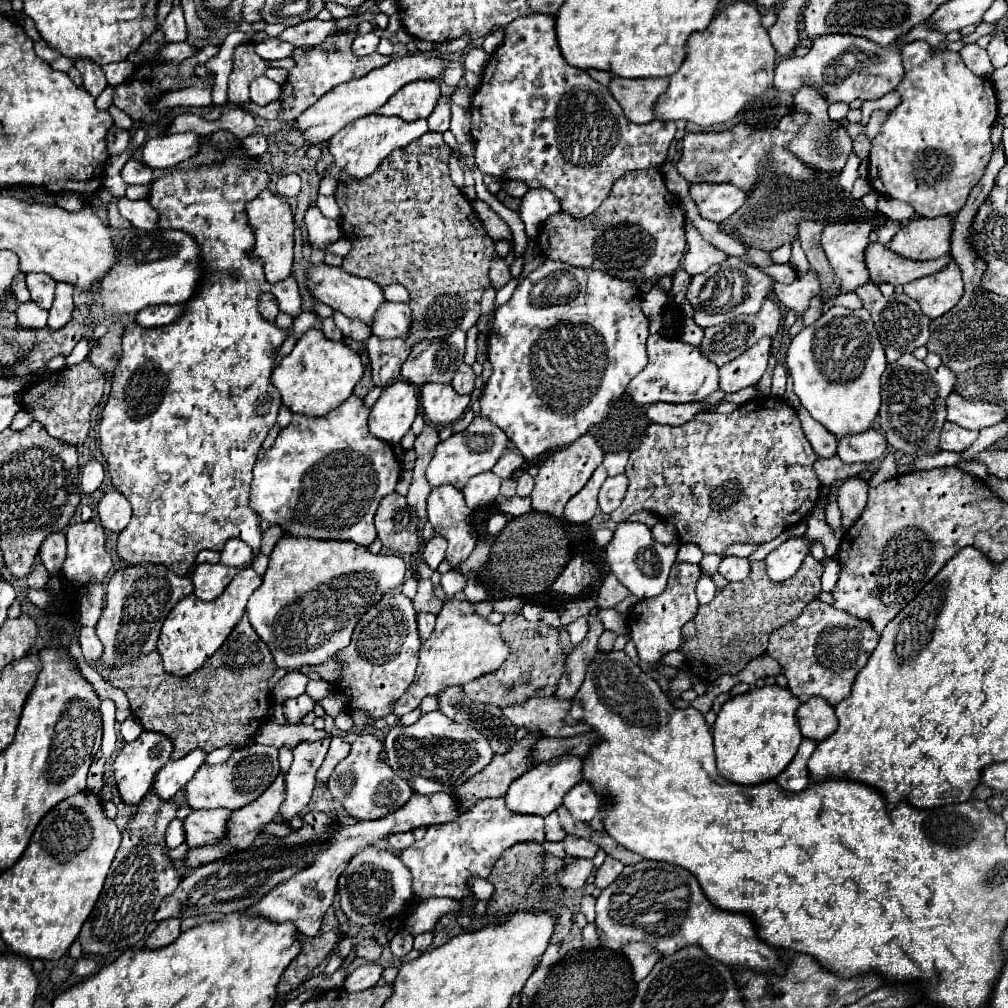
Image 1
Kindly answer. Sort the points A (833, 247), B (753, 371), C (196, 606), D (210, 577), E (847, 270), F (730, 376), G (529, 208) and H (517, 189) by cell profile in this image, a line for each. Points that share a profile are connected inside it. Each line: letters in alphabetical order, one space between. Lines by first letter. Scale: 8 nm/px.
A E
B F
C
D
G
H

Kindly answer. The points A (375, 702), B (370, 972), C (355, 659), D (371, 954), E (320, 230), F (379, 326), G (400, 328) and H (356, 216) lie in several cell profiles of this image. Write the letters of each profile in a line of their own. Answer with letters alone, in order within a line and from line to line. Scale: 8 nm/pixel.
A C
B
D
E
F G
H

